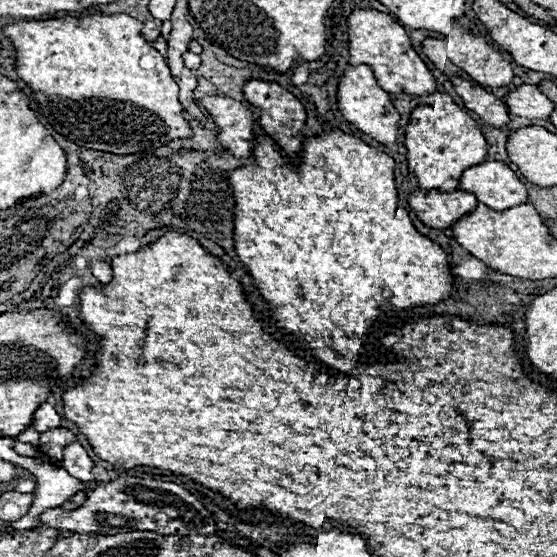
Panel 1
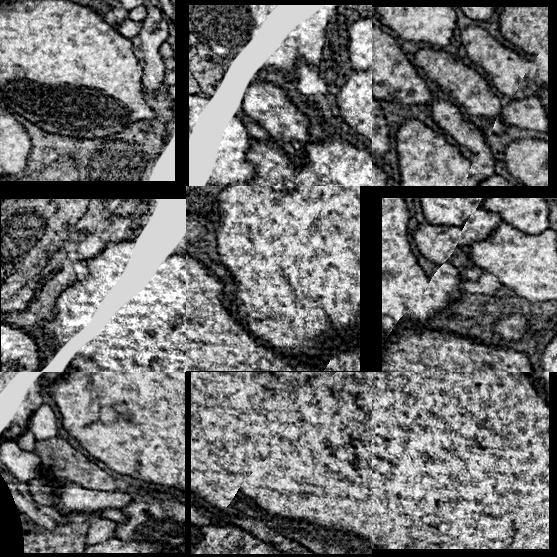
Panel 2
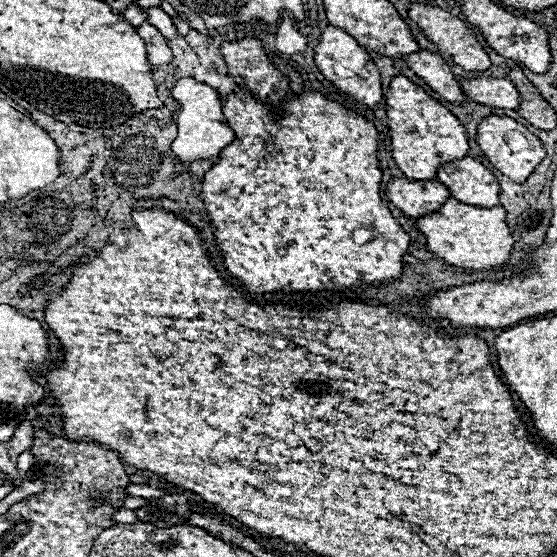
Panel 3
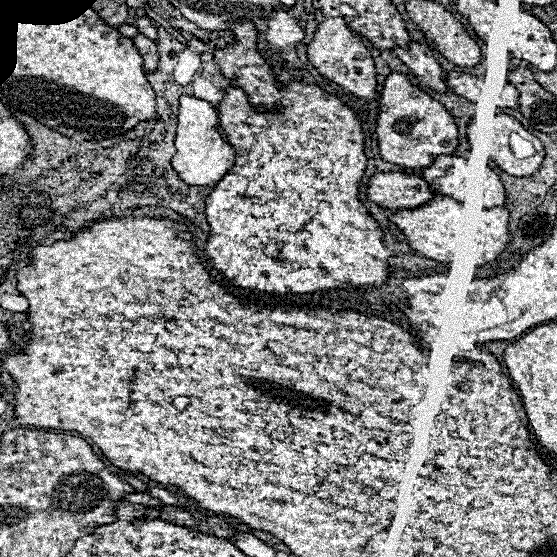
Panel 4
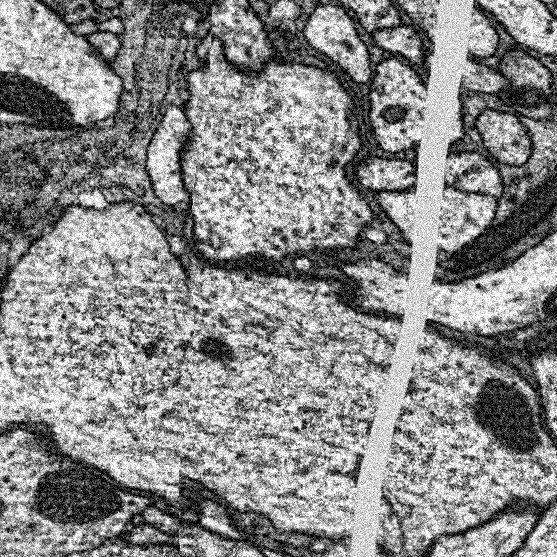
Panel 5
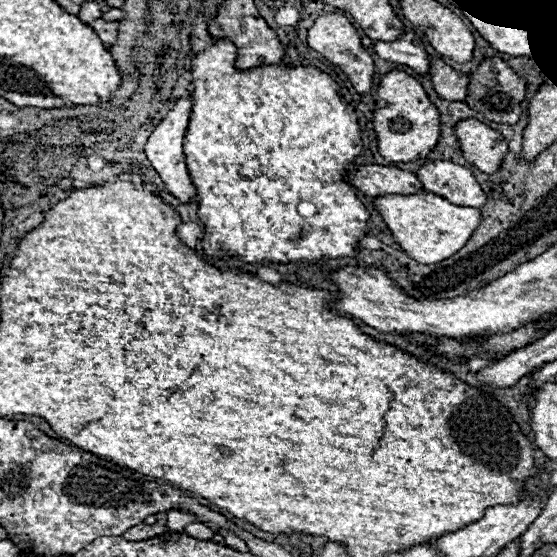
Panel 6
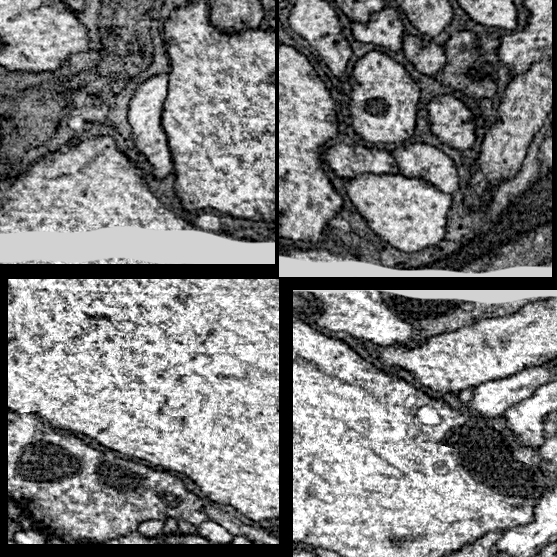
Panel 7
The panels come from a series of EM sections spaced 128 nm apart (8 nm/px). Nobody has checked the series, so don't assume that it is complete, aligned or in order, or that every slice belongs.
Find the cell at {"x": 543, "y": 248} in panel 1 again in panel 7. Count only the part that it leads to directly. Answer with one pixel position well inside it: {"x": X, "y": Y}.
{"x": 411, "y": 215}

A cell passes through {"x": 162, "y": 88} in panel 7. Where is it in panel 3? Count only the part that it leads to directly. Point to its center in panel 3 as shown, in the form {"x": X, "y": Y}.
{"x": 203, "y": 132}

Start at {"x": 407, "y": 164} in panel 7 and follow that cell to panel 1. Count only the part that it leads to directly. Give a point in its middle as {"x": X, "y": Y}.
{"x": 494, "y": 185}

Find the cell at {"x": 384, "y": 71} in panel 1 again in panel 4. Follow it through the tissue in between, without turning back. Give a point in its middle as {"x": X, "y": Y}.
{"x": 380, "y": 21}

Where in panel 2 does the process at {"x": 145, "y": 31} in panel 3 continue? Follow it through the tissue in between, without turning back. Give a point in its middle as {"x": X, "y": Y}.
{"x": 146, "y": 44}

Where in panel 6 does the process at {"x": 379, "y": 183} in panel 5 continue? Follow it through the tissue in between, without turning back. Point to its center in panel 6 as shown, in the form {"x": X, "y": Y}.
{"x": 374, "y": 181}

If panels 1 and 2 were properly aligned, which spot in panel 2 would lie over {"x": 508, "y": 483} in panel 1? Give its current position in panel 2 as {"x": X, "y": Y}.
{"x": 528, "y": 492}

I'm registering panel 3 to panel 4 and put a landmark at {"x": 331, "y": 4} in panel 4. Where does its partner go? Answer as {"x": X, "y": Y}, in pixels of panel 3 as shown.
{"x": 330, "y": 3}

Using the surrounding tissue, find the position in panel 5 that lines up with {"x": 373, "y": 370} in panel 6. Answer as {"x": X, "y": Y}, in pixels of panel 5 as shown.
{"x": 366, "y": 356}

